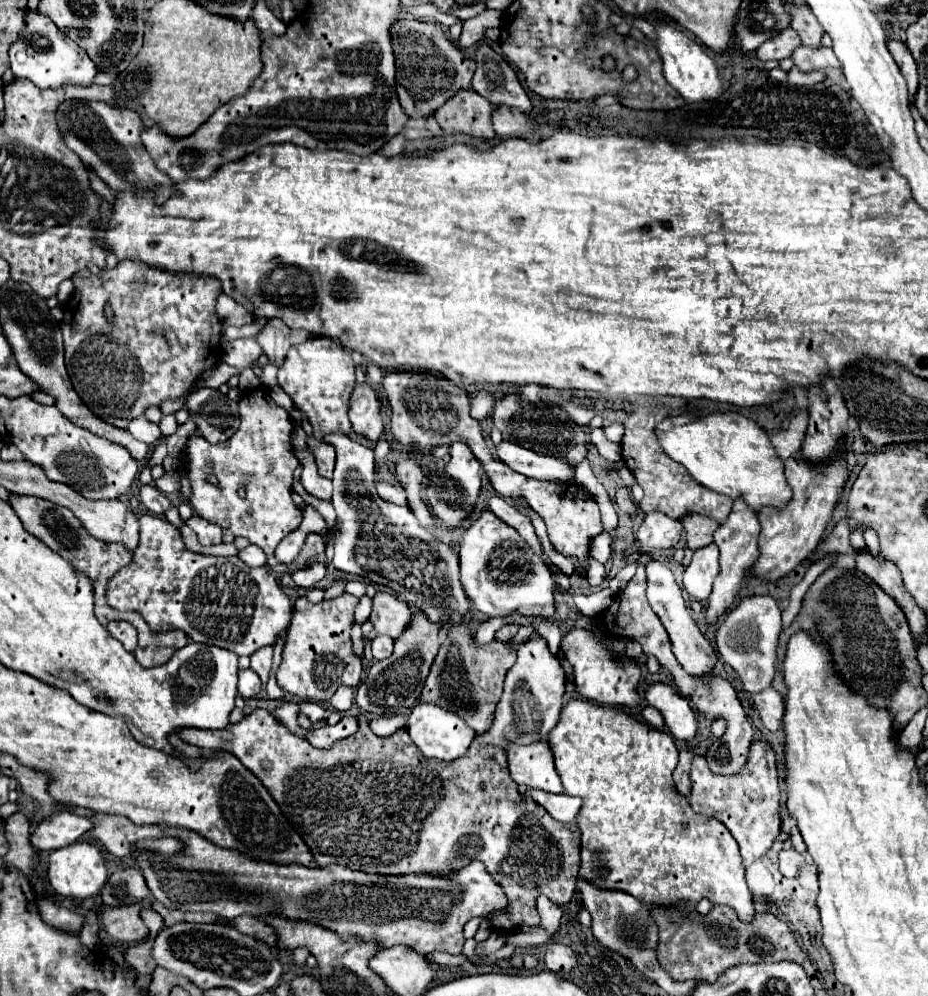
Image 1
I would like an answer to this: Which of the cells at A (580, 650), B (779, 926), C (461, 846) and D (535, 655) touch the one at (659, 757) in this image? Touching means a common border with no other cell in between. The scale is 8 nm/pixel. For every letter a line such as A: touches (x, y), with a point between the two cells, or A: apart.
A: touches (597, 703)
B: touches (735, 913)
C: touches (579, 848)
D: touches (557, 722)

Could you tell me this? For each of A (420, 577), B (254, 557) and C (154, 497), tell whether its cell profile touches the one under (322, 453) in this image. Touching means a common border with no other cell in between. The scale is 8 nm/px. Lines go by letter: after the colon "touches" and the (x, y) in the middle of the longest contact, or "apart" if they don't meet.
A: touches (335, 456)
B: apart
C: apart

